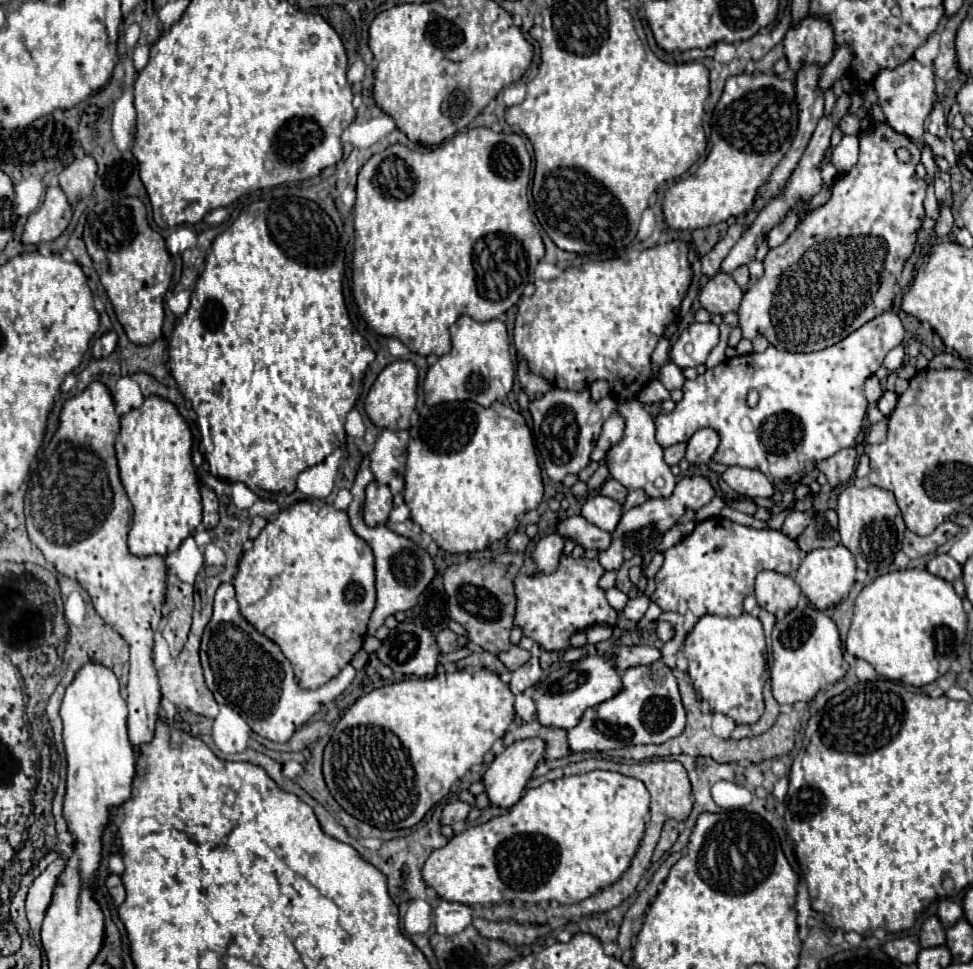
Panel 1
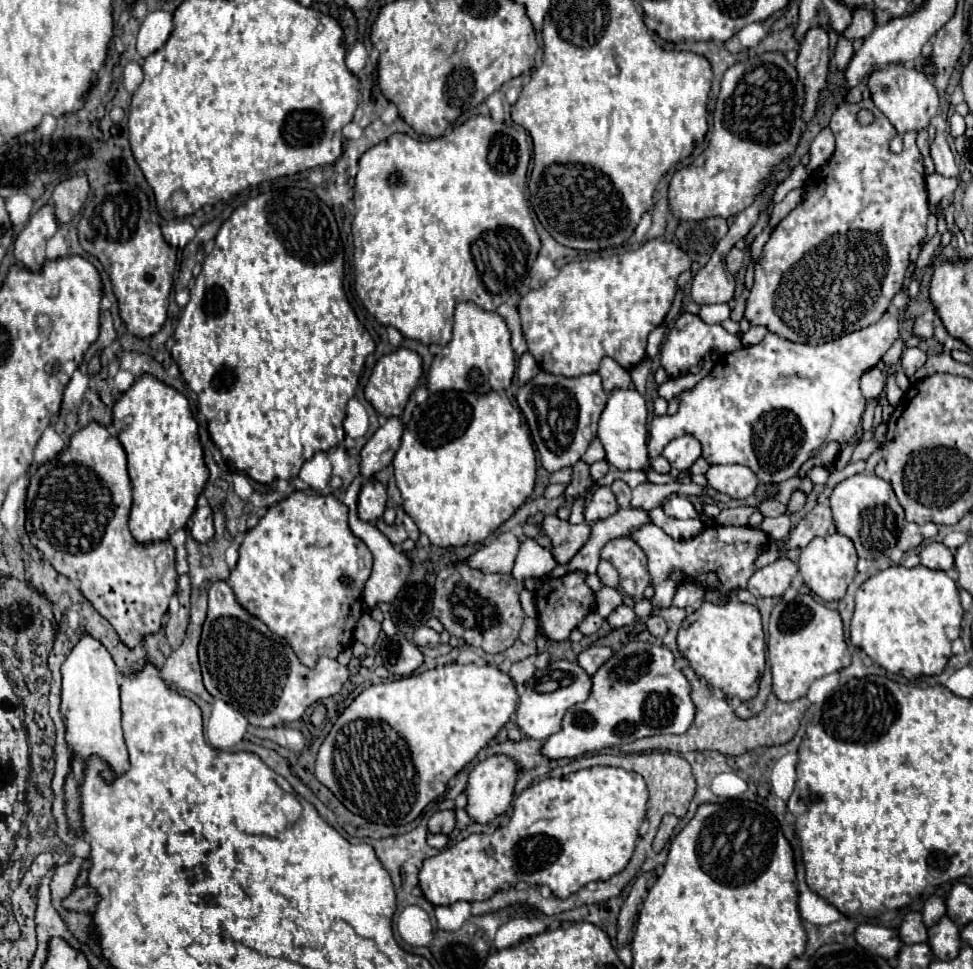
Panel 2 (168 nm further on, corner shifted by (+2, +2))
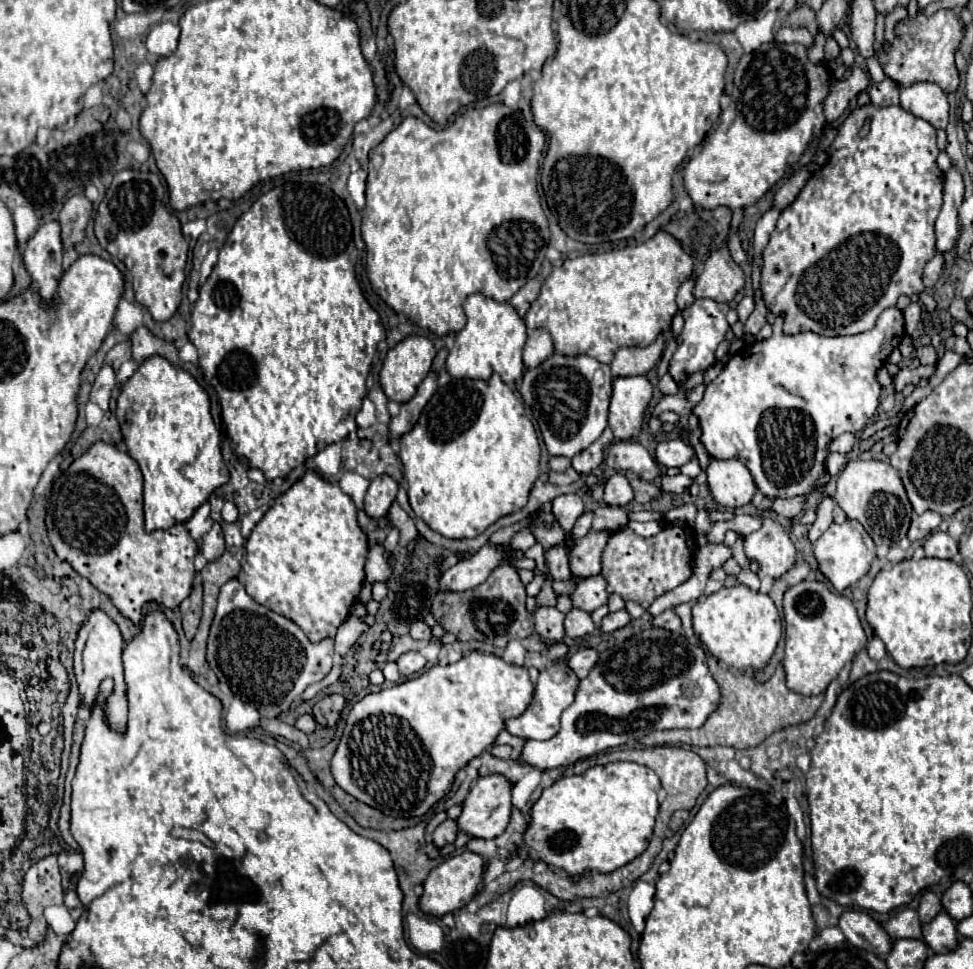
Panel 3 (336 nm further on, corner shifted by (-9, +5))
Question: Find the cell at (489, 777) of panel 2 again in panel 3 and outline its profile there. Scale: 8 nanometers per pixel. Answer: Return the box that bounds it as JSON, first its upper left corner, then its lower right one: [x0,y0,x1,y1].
[457,774,513,840]

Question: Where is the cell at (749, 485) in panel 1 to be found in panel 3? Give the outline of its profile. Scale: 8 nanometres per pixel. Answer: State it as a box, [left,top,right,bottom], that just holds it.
[707,460,757,508]

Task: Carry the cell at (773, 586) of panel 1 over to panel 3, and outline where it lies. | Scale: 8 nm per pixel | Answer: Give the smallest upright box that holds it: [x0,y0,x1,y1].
[743,518,795,578]

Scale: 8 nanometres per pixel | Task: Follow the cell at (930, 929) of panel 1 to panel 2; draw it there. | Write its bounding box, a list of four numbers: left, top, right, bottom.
[898,913,928,943]

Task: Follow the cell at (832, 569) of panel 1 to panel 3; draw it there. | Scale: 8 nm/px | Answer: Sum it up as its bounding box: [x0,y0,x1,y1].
[815,518,875,592]

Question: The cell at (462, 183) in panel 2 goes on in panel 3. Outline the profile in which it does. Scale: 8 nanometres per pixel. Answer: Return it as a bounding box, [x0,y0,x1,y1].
[363,104,549,336]

